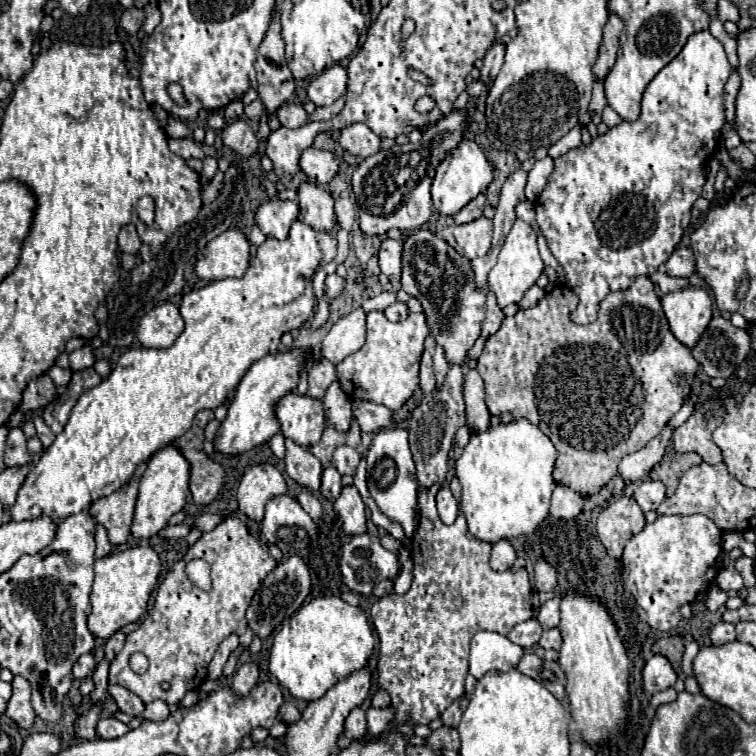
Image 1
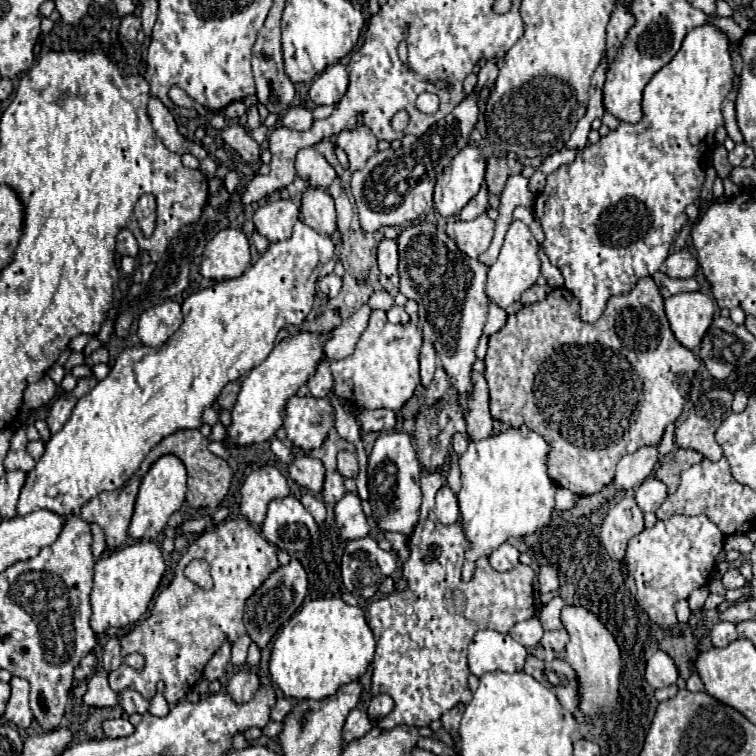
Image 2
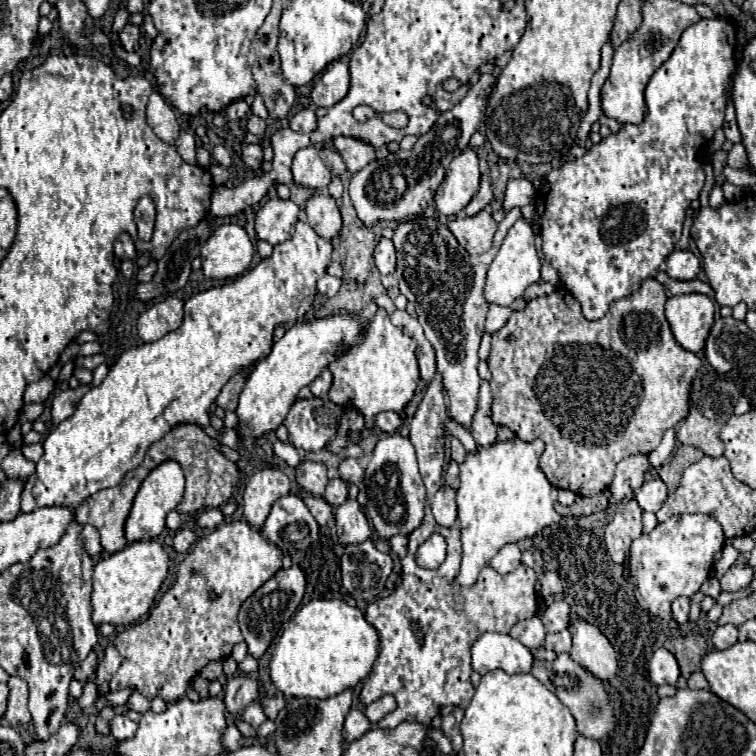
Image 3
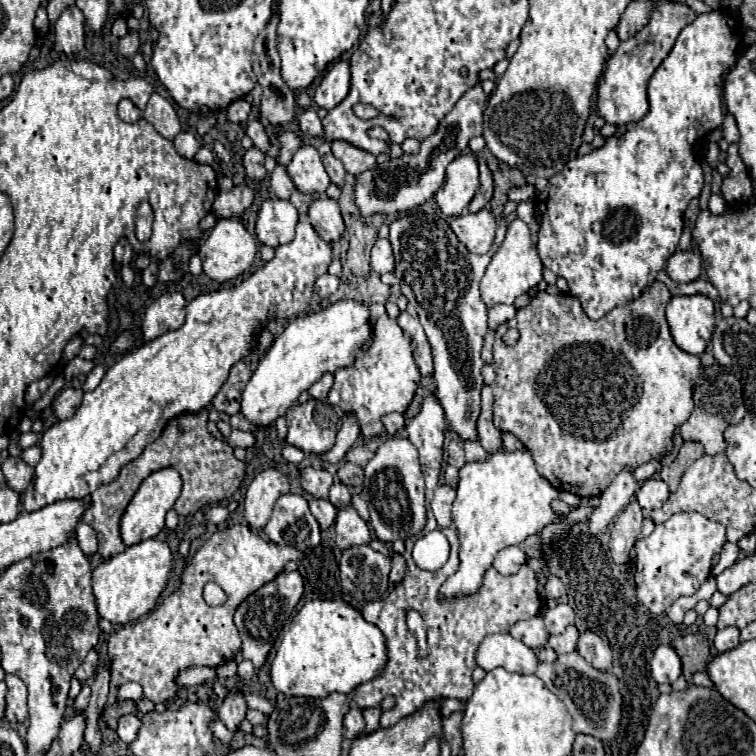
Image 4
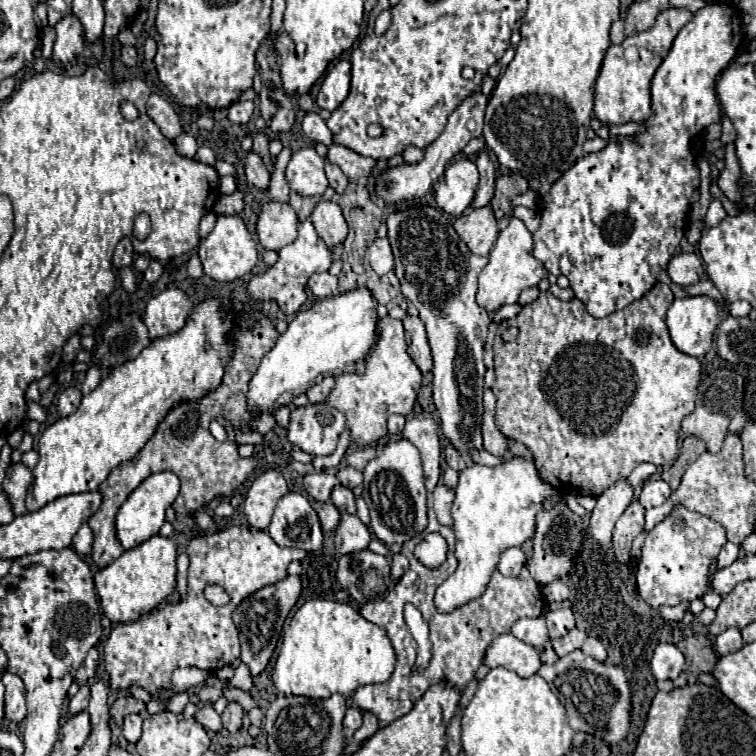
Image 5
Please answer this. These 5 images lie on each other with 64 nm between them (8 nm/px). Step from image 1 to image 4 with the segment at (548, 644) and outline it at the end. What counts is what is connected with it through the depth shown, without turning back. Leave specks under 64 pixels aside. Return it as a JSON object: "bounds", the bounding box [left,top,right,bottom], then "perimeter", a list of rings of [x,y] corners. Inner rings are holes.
{"bounds":[550,626,578,654],"perimeter":[[[570,626],[564,634],[552,636],[550,638],[550,646],[554,648],[556,654],[566,654],[566,652],[576,650],[576,640],[578,640],[578,630],[574,626]]]}

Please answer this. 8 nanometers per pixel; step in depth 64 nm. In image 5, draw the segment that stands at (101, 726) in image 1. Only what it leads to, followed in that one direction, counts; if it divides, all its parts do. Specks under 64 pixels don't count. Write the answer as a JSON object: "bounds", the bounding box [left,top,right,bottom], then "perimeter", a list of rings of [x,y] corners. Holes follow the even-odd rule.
{"bounds":[122,714,142,742],"perimeter":[[[130,714],[124,720],[122,734],[126,736],[128,742],[138,742],[142,736],[142,716],[140,714]]]}

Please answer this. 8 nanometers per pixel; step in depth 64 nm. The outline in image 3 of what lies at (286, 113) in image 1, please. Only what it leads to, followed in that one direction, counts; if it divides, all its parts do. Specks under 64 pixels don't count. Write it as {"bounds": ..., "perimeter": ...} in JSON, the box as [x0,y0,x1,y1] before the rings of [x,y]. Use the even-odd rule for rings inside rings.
{"bounds":[290,108,318,132],"perimeter":[[[308,108],[296,112],[292,118],[290,118],[290,128],[296,130],[296,132],[314,132],[318,128],[318,120],[316,120],[316,114]]]}

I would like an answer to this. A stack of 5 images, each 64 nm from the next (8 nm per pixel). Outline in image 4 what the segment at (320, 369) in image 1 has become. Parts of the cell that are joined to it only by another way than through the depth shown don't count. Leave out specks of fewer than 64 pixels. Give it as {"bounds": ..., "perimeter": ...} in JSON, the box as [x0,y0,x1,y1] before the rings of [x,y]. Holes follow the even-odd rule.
{"bounds":[308,374,334,400],"perimeter":[[[324,374],[316,384],[312,384],[312,388],[308,390],[308,394],[314,398],[314,400],[326,400],[330,388],[332,388],[332,380],[334,376],[332,374]]]}

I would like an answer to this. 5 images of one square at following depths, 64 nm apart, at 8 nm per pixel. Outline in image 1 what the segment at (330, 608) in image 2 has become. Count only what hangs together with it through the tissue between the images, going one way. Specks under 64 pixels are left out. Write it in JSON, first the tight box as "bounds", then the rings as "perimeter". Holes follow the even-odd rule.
{"bounds":[268,596,376,702],"perimeter":[[[338,596],[313,598],[278,628],[268,668],[292,698],[312,702],[352,672],[362,670],[374,652],[374,644],[376,638],[362,608],[350,606]]]}

